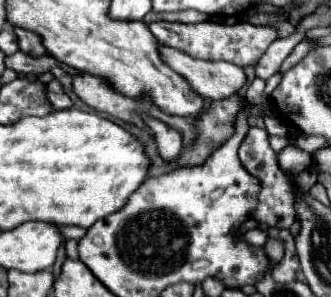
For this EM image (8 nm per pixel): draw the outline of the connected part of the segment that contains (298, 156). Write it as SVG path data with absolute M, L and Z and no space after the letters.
M288 144L286 148L282 148L278 152L278 166L282 166L288 172L296 172L298 174L298 172L306 170L310 166L310 162L312 162L312 154L300 150L294 144Z

